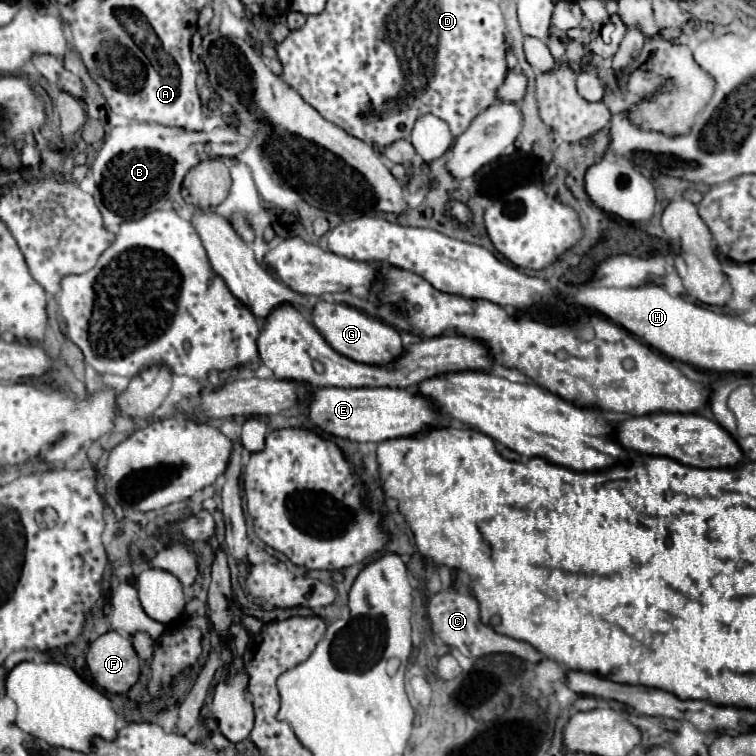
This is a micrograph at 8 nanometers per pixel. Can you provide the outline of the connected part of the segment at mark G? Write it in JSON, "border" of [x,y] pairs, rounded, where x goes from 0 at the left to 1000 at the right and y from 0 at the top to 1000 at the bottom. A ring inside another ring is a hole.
{"border":[[[421,398],[413,406],[410,417],[413,417],[413,430],[434,451],[434,456],[460,475],[468,475],[474,480],[487,480],[487,483],[492,483],[492,480],[511,483],[534,467],[532,448],[521,433],[516,433],[505,425],[497,425],[492,419],[484,419],[484,414],[474,411],[471,406],[452,403],[452,401]]]}

